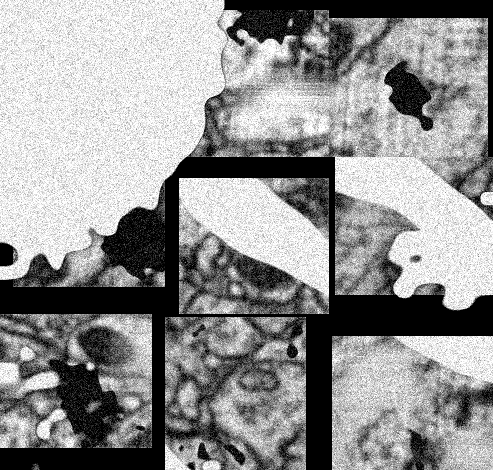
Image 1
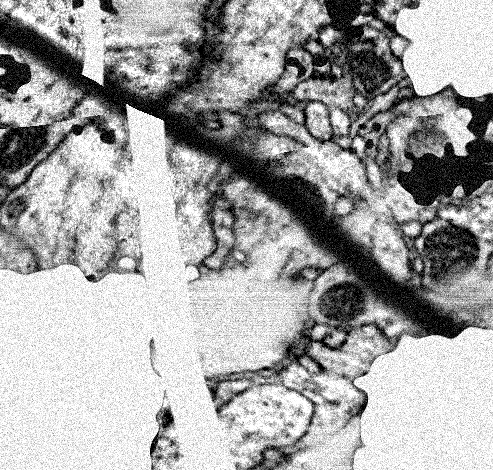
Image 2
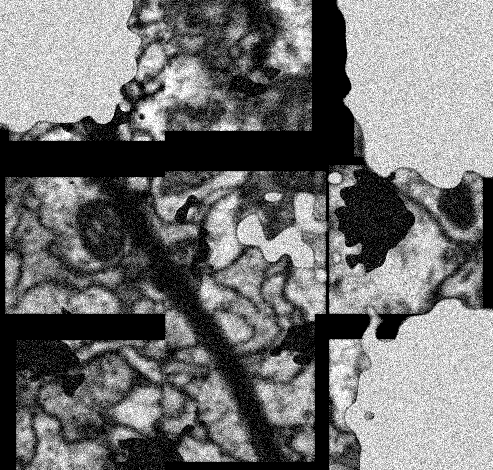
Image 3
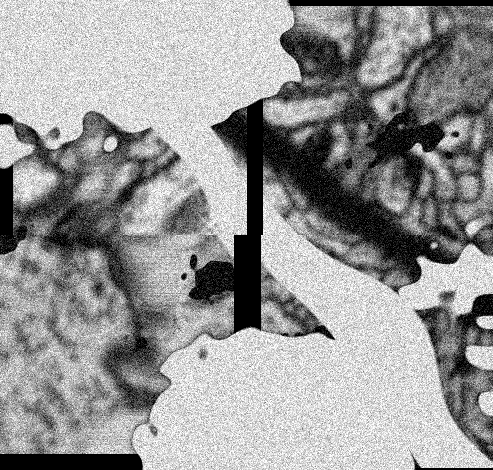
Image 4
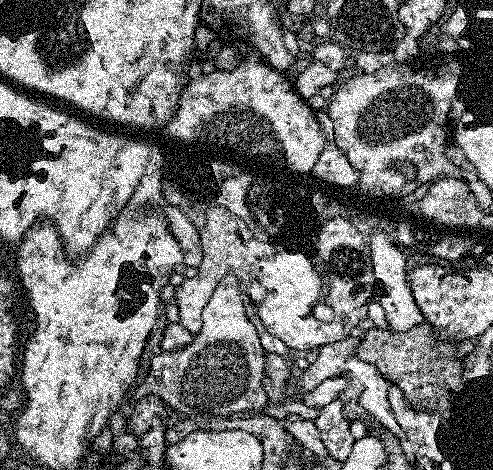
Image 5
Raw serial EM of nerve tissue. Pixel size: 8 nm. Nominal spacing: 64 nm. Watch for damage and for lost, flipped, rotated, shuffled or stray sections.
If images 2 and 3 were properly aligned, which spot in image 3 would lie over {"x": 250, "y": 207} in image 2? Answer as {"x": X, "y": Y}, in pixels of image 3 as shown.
{"x": 248, "y": 268}

